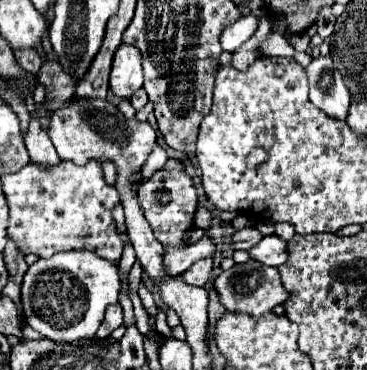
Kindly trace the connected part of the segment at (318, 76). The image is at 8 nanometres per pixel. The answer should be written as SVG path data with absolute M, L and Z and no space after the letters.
M318 56L308 64L308 84L310 84L310 100L322 112L332 118L344 120L350 106L350 92L344 84L342 74L334 68L330 56Z

